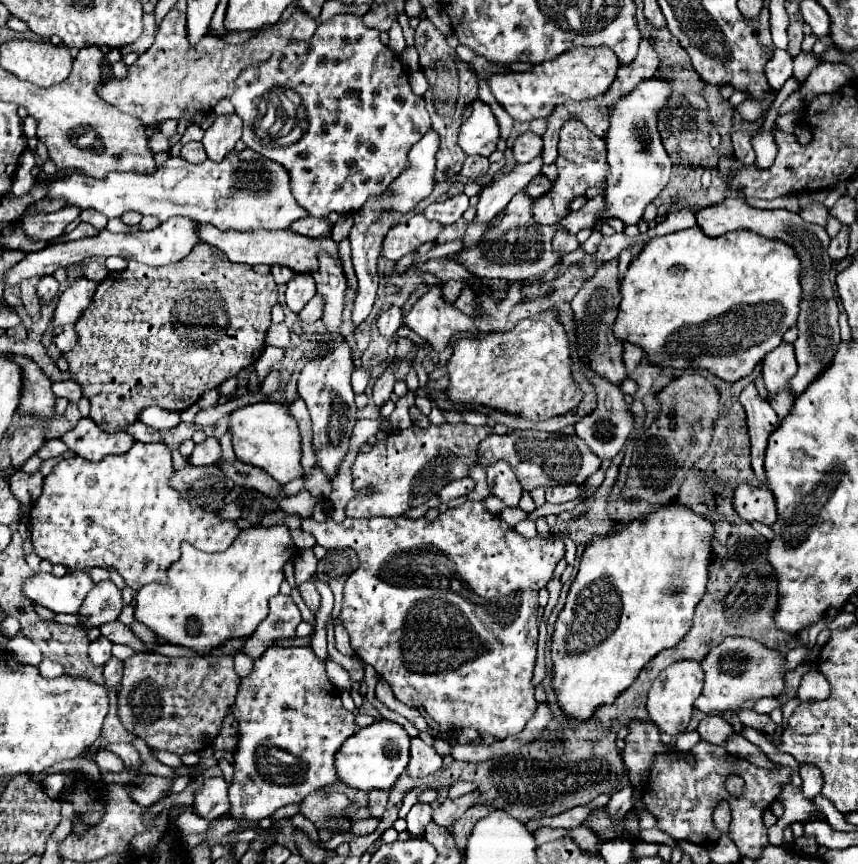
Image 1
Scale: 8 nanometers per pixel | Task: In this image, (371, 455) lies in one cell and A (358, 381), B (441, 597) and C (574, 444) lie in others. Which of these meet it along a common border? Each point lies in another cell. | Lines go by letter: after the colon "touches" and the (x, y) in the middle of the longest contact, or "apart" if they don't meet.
A: apart
B: touches (375, 516)
C: touches (478, 446)

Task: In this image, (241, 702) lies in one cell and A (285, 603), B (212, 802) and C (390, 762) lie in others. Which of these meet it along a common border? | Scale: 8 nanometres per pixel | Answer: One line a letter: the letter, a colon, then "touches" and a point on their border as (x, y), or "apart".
A: touches (263, 651)
B: touches (228, 798)
C: touches (338, 750)

